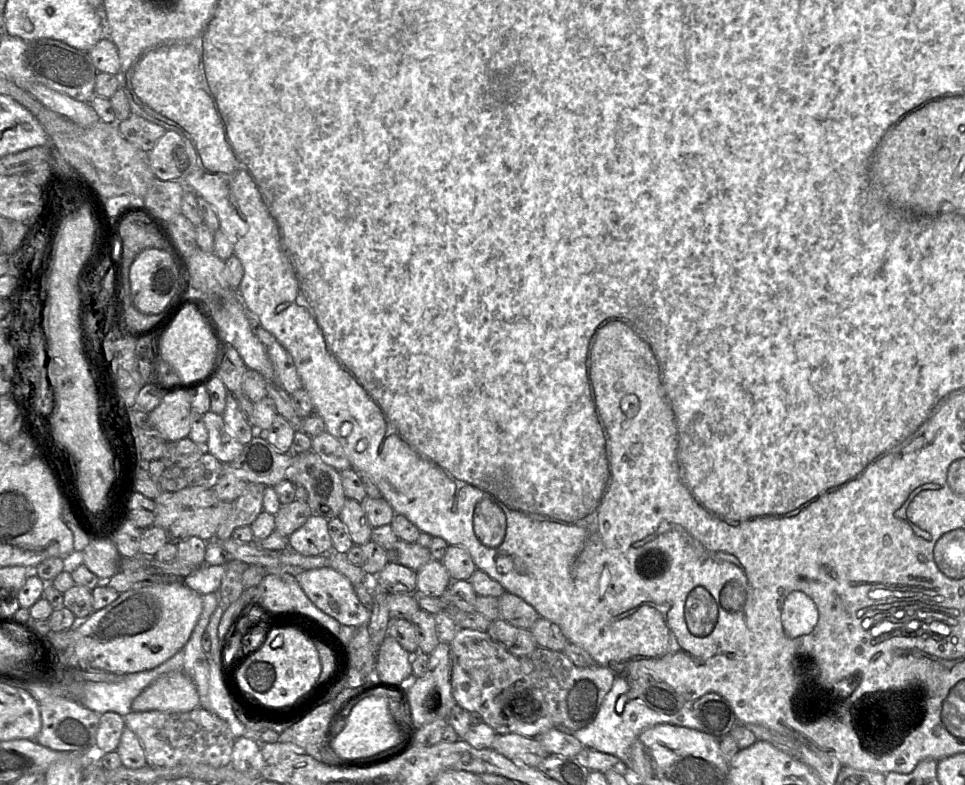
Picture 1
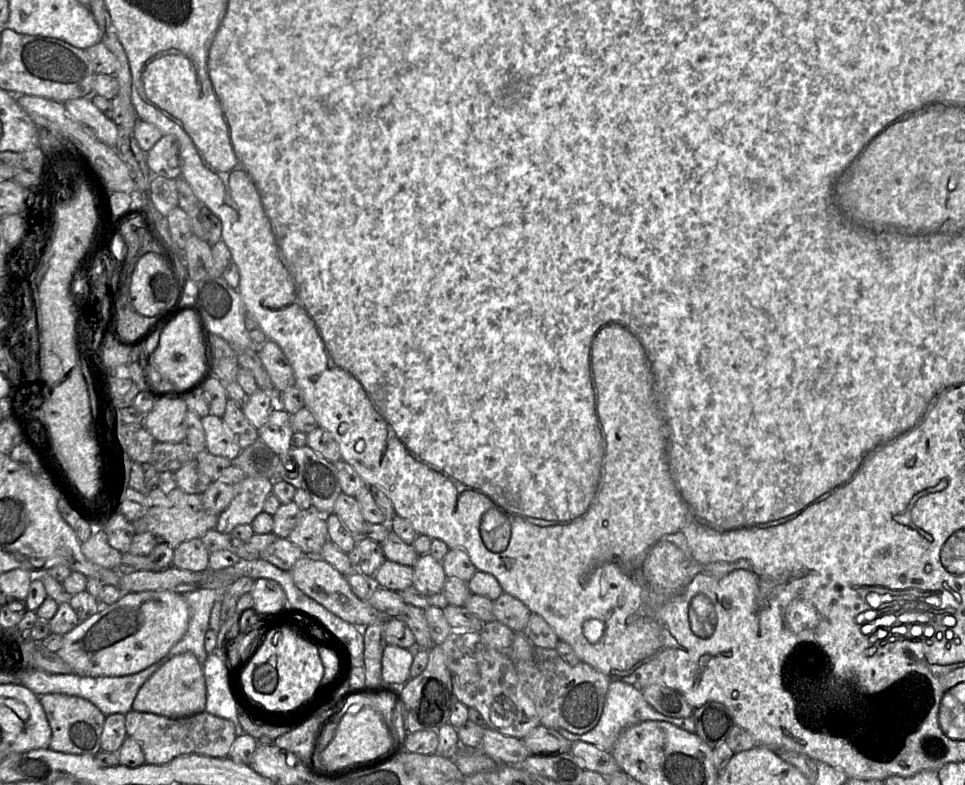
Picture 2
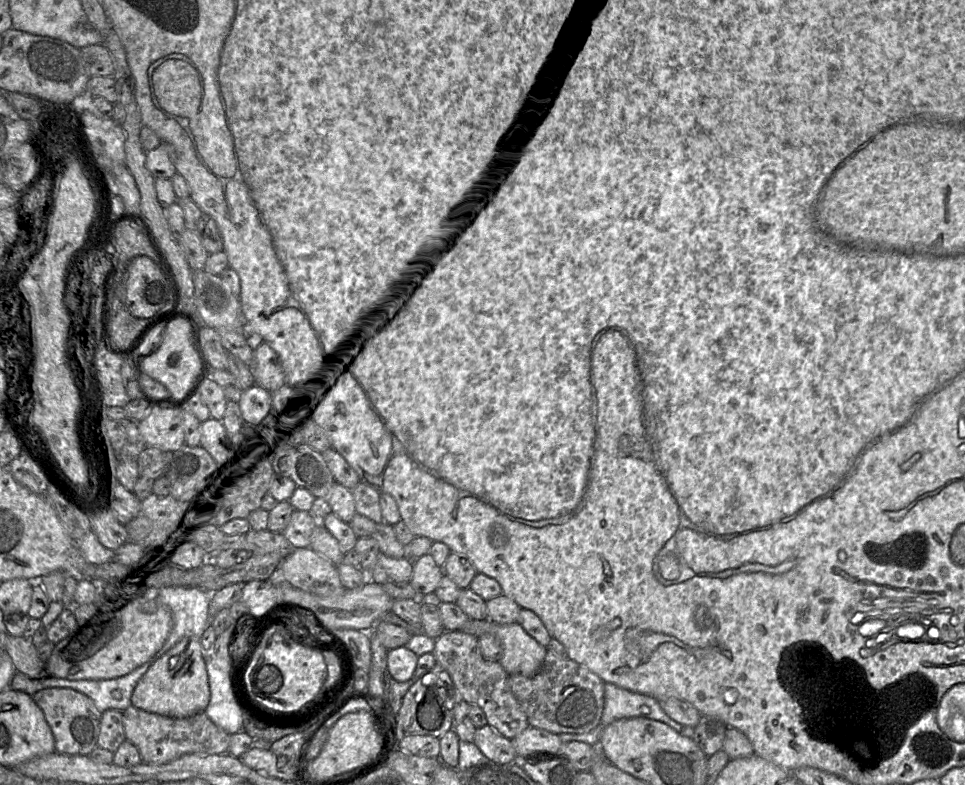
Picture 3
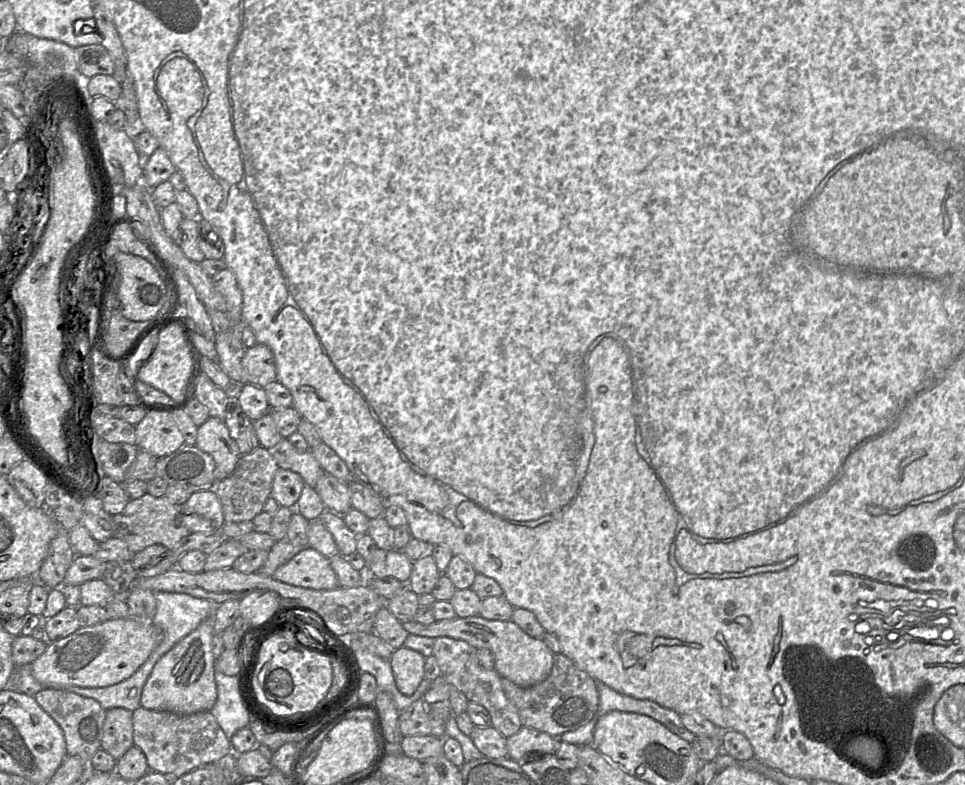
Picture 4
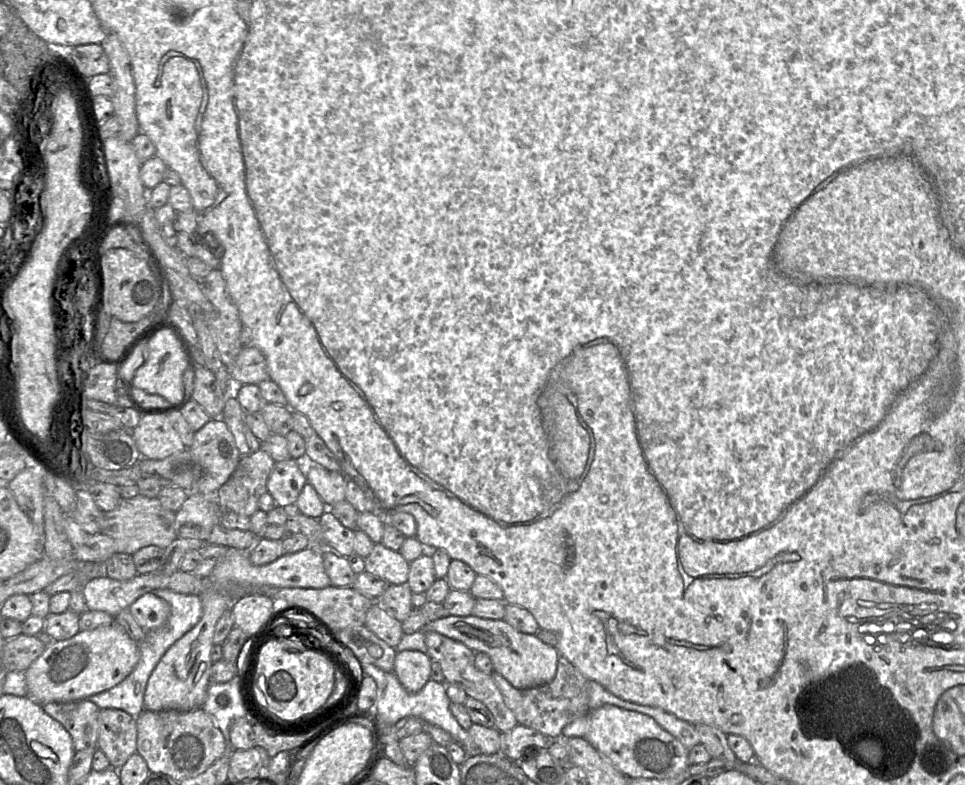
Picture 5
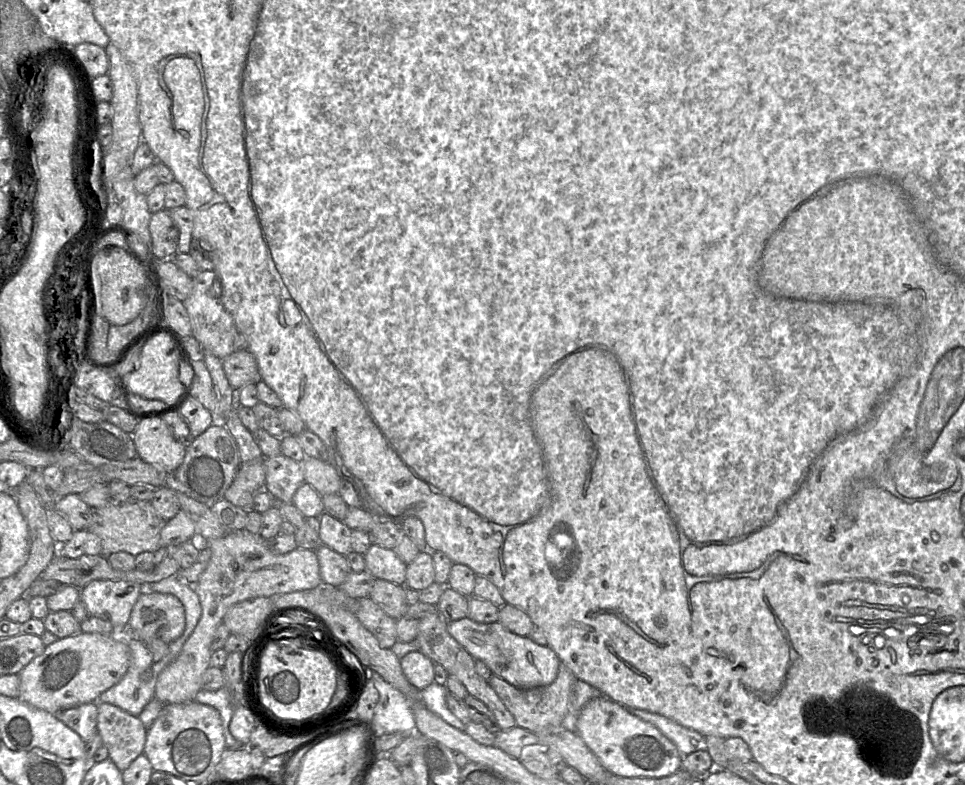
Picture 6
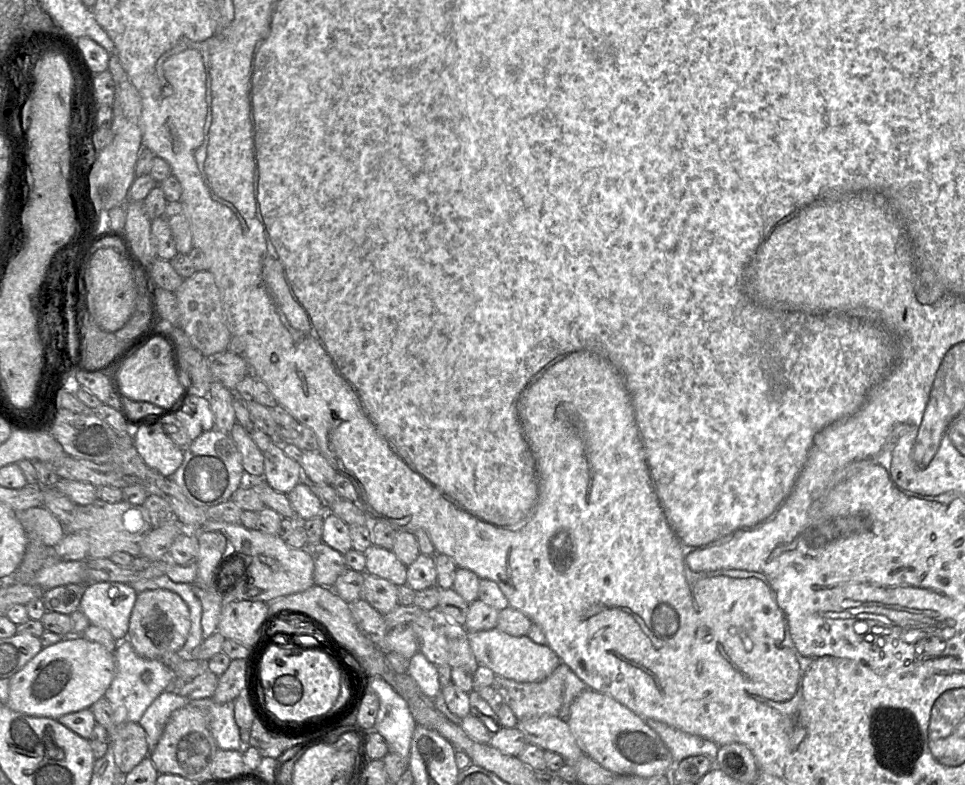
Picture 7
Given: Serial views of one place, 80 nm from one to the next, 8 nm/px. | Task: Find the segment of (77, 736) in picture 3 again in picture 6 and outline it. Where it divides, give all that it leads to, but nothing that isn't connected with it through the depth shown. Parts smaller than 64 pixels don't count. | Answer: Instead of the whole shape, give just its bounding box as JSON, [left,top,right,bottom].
[52,702,97,742]

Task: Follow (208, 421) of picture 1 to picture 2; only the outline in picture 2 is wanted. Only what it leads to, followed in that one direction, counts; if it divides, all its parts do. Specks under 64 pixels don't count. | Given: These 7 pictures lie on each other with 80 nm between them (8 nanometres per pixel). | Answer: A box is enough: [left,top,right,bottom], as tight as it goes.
[202,414,242,460]

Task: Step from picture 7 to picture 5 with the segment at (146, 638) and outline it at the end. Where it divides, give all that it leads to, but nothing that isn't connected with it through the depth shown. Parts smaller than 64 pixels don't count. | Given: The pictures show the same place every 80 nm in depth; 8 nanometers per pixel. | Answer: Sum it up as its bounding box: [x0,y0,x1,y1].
[129,592,170,630]

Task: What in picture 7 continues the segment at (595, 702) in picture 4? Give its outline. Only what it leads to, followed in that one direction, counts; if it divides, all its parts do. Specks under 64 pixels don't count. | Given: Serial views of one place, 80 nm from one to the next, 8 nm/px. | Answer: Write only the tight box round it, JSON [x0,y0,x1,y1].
[492,664,567,721]

